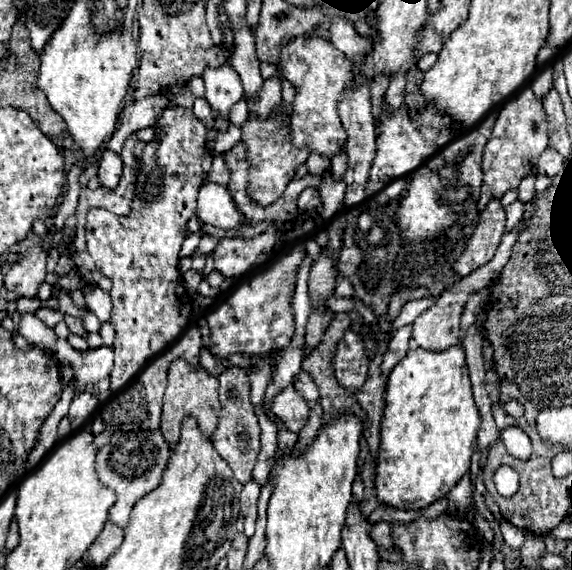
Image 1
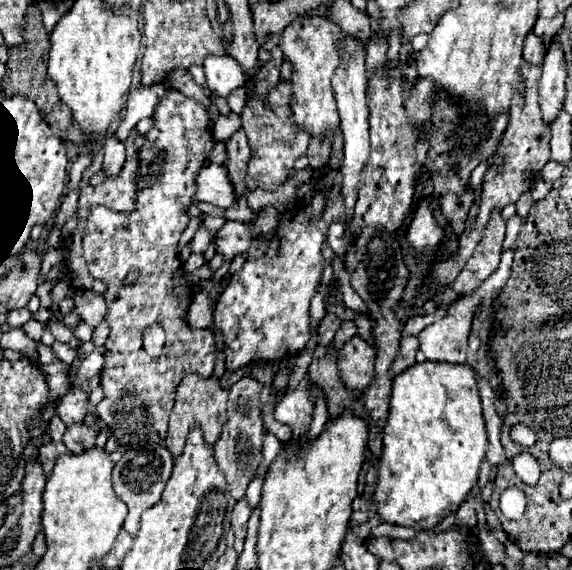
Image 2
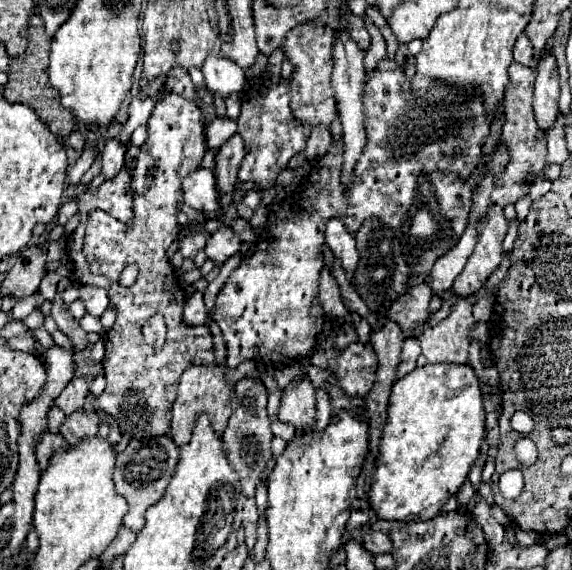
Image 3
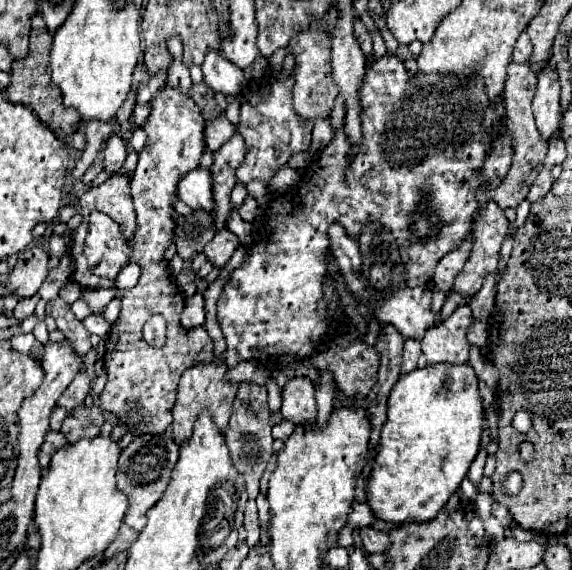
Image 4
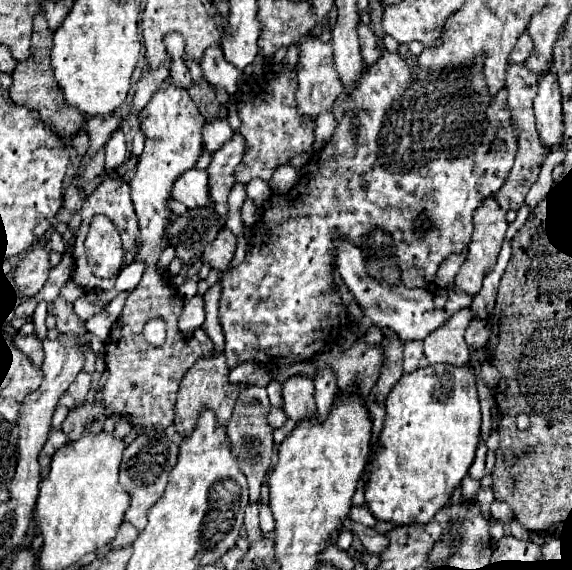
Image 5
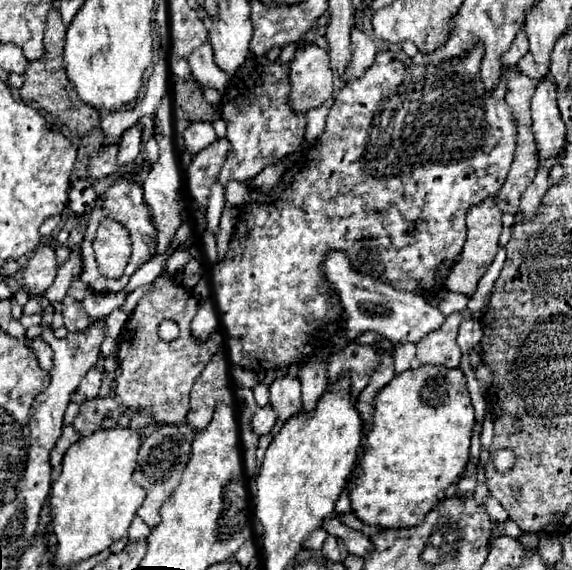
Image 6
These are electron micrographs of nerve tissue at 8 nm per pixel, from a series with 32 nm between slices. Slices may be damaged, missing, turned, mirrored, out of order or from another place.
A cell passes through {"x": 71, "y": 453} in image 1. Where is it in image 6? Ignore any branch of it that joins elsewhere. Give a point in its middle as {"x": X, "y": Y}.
{"x": 94, "y": 501}

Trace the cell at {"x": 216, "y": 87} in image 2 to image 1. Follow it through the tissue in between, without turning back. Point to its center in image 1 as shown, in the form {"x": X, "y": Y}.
{"x": 224, "y": 89}

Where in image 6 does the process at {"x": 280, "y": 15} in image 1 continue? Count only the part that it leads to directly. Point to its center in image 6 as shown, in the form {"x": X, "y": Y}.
{"x": 275, "y": 25}

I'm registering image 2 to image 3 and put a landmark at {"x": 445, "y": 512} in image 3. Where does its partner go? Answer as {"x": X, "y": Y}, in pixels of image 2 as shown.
{"x": 447, "y": 525}

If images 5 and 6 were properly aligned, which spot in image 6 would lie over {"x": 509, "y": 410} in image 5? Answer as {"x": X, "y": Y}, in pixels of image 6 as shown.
{"x": 503, "y": 411}

